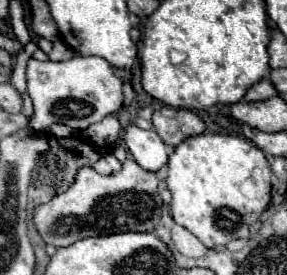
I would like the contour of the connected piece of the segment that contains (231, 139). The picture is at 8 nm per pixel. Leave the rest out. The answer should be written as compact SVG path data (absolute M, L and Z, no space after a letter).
M205 133L197 137L185 139L179 147L175 147L167 165L167 189L171 191L171 217L175 223L189 229L205 247L225 247L235 239L249 237L249 225L259 219L259 213L271 201L271 167L263 155L251 141L241 139L237 135L217 135Z

